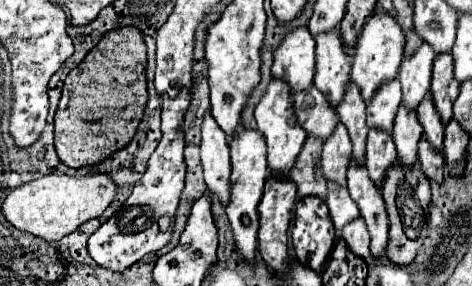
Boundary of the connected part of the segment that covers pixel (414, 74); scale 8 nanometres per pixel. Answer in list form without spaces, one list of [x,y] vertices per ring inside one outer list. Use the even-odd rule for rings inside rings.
[[[422,44],[410,58],[402,60],[398,80],[402,84],[402,104],[410,110],[416,110],[430,90],[434,56],[434,50]]]

